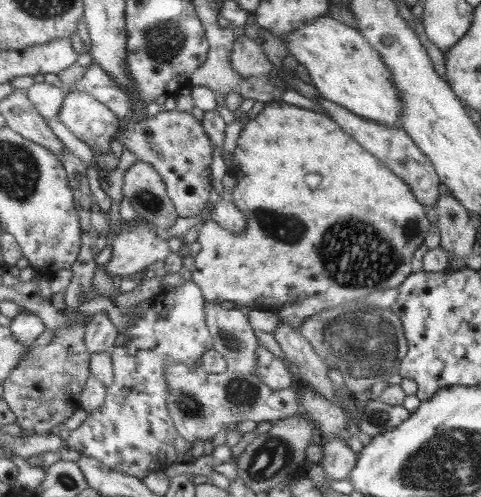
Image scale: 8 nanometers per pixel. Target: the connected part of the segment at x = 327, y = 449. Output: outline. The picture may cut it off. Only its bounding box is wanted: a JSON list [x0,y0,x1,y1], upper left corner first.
[321,437,360,481]

